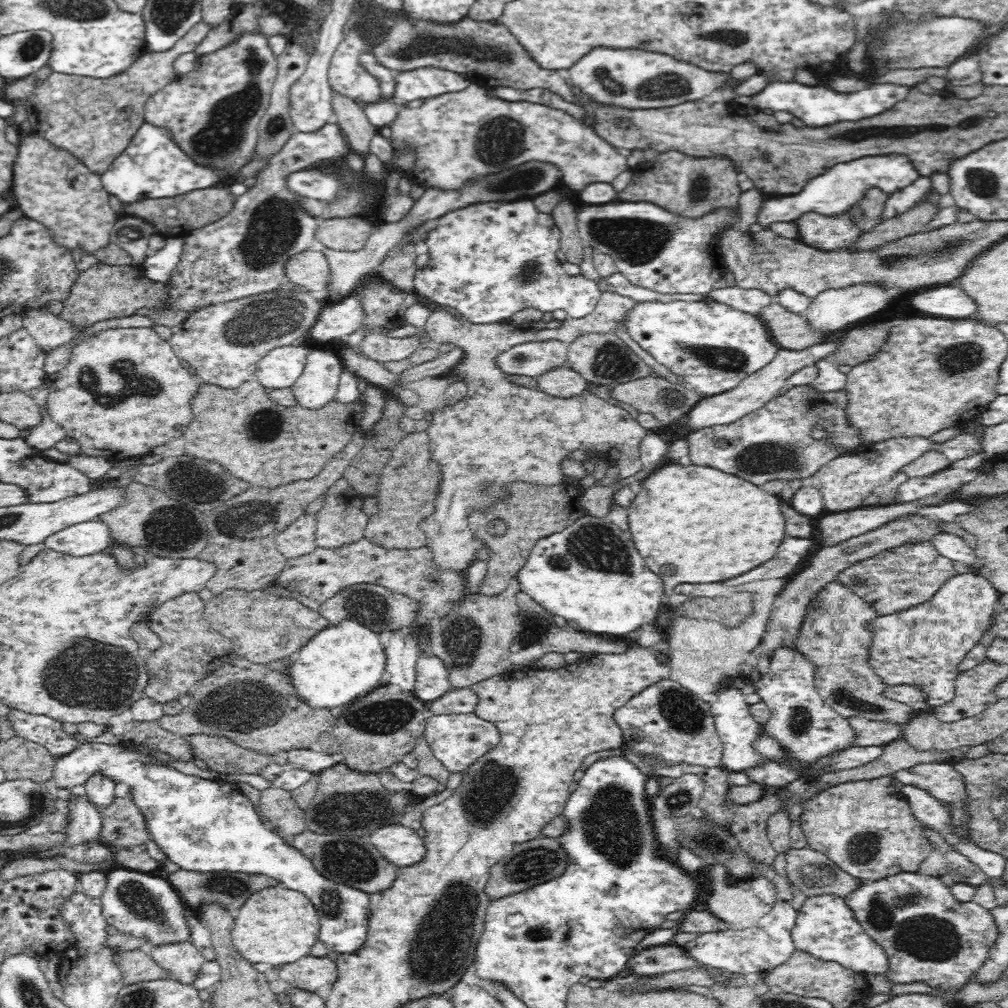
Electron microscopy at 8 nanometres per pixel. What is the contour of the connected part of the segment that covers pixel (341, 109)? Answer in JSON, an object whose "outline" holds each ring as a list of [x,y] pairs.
{"outline":[[[333,91],[331,103],[351,152],[358,152],[365,158],[370,153],[370,140],[378,133],[378,128],[372,126],[353,98]]]}

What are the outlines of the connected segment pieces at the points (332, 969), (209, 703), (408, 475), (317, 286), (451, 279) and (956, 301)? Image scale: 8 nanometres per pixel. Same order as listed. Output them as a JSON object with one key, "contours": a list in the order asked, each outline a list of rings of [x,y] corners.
{"contours":[[[[306,956],[300,961],[284,965],[279,970],[279,978],[300,990],[318,992],[322,986],[336,982],[336,962],[327,957]]],[[[236,656],[220,668],[213,670],[206,679],[202,679],[185,699],[184,709],[176,716],[163,715],[159,719],[160,725],[180,737],[191,734],[207,734],[228,738],[237,746],[244,749],[254,750],[270,756],[278,752],[301,749],[310,749],[319,746],[323,739],[322,735],[327,729],[336,725],[337,719],[331,715],[331,710],[326,708],[312,708],[304,703],[288,673],[278,673],[266,665],[260,665],[246,660],[244,657]]],[[[427,431],[408,433],[397,443],[392,460],[384,467],[380,483],[376,486],[378,512],[368,517],[364,536],[376,545],[389,549],[417,549],[424,546],[425,534],[418,528],[421,519],[436,510],[436,497],[440,490],[440,463],[432,458]]],[[[310,249],[290,258],[285,267],[285,274],[290,282],[306,288],[309,292],[327,288],[332,277],[325,254]]],[[[522,198],[518,202],[476,202],[471,206],[461,207],[459,210],[449,211],[448,214],[441,215],[436,219],[436,228],[428,231],[428,226],[424,226],[425,240],[424,246],[428,246],[428,262],[424,268],[420,268],[414,276],[414,293],[420,297],[428,298],[440,306],[450,306],[456,308],[466,320],[474,324],[492,324],[507,321],[512,314],[520,312],[523,308],[536,308],[545,312],[554,312],[554,310],[565,310],[567,318],[582,318],[588,316],[594,310],[596,303],[600,300],[600,288],[598,287],[598,278],[590,279],[584,277],[583,274],[577,276],[568,276],[562,269],[560,260],[556,257],[556,252],[559,250],[559,241],[561,240],[561,231],[556,226],[556,222],[552,216],[547,213],[542,213],[536,210],[536,206],[532,204],[532,198]]],[[[938,285],[938,288],[926,290],[912,298],[912,306],[932,316],[976,318],[976,314],[972,314],[972,302],[968,302],[968,294],[952,286]]]]}

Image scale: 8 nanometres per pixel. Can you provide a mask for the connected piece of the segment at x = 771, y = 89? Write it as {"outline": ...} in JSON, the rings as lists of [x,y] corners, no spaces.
{"outline":[[[797,81],[794,82],[769,82],[767,89],[753,97],[739,96],[733,99],[733,102],[743,106],[743,108],[771,108],[774,111],[789,112],[796,118],[800,118],[806,126],[828,126],[840,121],[854,122],[860,118],[870,118],[876,114],[882,114],[884,110],[890,110],[896,102],[904,100],[908,96],[908,86],[896,84],[870,84],[870,88],[858,90],[858,92],[826,92],[826,89],[820,89],[813,86],[800,86]]]}

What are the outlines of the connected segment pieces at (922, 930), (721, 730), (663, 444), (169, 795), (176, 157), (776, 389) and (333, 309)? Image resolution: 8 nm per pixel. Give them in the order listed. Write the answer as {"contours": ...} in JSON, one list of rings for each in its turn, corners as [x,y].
{"contours":[[[[917,872],[898,873],[876,881],[861,881],[859,887],[844,899],[865,933],[884,949],[889,961],[884,978],[891,984],[921,983],[935,992],[954,994],[962,990],[988,960],[989,950],[999,938],[991,911],[973,900],[960,902],[934,872],[930,876]]],[[[728,682],[715,696],[717,696],[717,700],[710,704],[714,716],[713,722],[723,745],[722,766],[731,771],[741,772],[744,767],[750,767],[763,761],[760,752],[753,748],[754,742],[761,736],[763,728],[751,716],[744,694],[734,688],[731,682]]],[[[652,431],[646,434],[639,444],[639,457],[642,462],[642,469],[634,476],[618,481],[615,490],[620,490],[620,488],[632,484],[634,480],[644,479],[648,474],[652,473],[654,468],[660,467],[666,454],[668,454],[670,444],[671,442],[663,440]]],[[[92,742],[81,744],[77,750],[63,755],[55,762],[53,775],[48,785],[53,788],[66,788],[82,790],[90,776],[101,774],[115,783],[122,782],[131,786],[132,798],[136,806],[147,820],[149,833],[153,841],[167,854],[167,858],[181,869],[196,872],[245,872],[245,874],[265,874],[275,878],[281,886],[290,890],[298,890],[310,898],[319,914],[319,938],[324,942],[328,951],[340,954],[356,953],[367,941],[368,917],[371,913],[370,893],[328,880],[320,874],[312,861],[304,857],[304,853],[286,843],[280,835],[274,833],[256,814],[252,802],[239,790],[228,790],[226,782],[215,779],[204,779],[194,775],[183,774],[172,766],[164,765],[156,756],[148,756],[144,750],[135,752],[130,747],[138,745],[98,744]]],[[[144,122],[133,134],[126,150],[119,154],[102,174],[102,186],[110,194],[118,196],[120,202],[140,202],[144,198],[166,198],[186,194],[190,190],[216,187],[222,180],[219,169],[210,170],[194,164],[177,144],[174,144],[171,131],[152,123]]],[[[838,342],[820,343],[804,350],[780,348],[772,362],[741,379],[740,384],[733,387],[732,390],[700,399],[696,406],[690,408],[688,414],[684,414],[686,418],[682,420],[682,428],[700,430],[712,428],[716,425],[727,425],[736,422],[736,420],[747,414],[754,413],[755,410],[762,408],[769,400],[776,398],[778,394],[785,390],[784,384],[794,372],[802,367],[816,365],[818,360],[825,359],[828,354],[832,355],[836,350],[838,350]]],[[[350,295],[340,302],[325,302],[307,337],[314,339],[319,346],[345,340],[359,330],[364,316],[364,305],[358,295]]]]}

